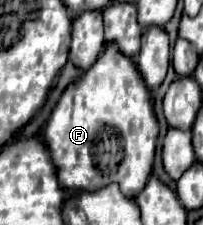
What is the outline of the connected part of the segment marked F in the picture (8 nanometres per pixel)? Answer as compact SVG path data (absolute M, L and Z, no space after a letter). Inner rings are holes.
M107 43L97 63L61 95L47 121L45 143L53 163L57 165L57 179L63 189L97 191L109 183L117 183L125 197L135 199L151 175L157 133L159 125L153 113L151 97L135 63L119 53L117 45ZM107 145L107 163L115 163L117 153L121 153L121 161L115 169L103 173L95 161L95 153L107 153Z

